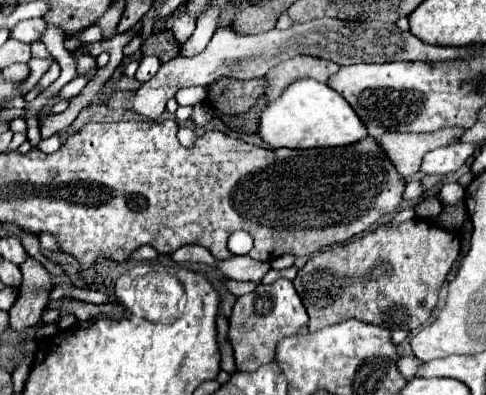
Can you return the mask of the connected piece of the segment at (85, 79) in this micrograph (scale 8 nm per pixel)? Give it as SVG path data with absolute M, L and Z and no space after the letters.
M77 75L75 79L71 80L59 92L59 99L70 100L72 97L77 96L86 84L91 80L91 76Z

